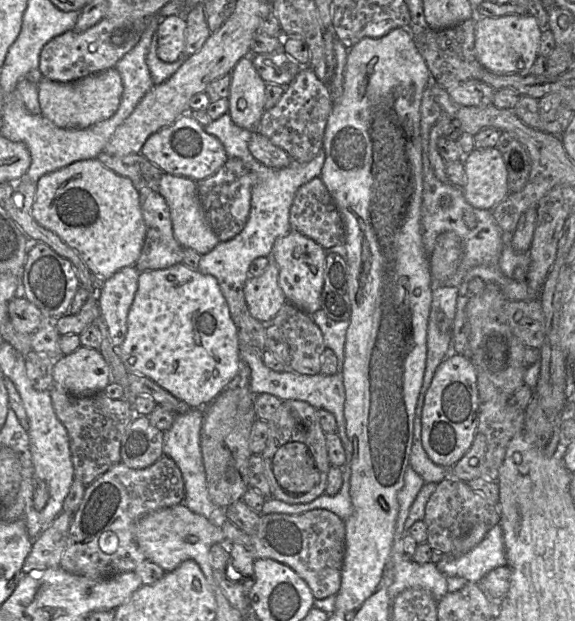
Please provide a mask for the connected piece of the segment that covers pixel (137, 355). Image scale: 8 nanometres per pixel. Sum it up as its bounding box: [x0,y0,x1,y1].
[117,263,241,409]

